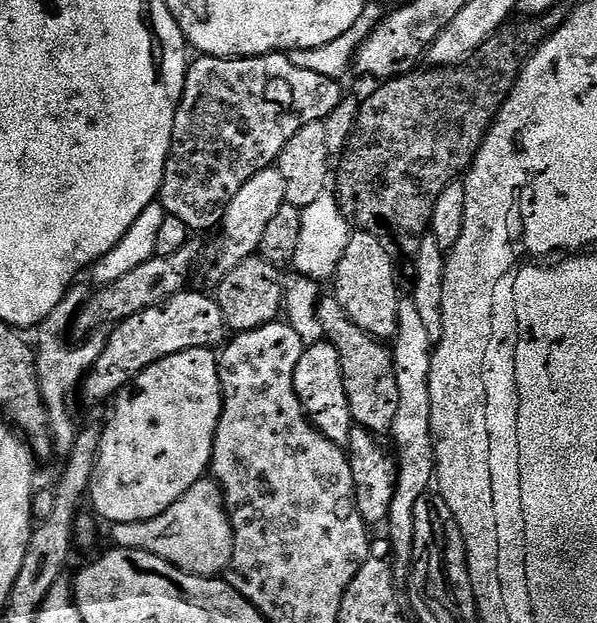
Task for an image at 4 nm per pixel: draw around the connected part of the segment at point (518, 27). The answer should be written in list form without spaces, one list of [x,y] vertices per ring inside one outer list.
[[[522,18],[519,24],[513,24],[491,36],[462,64],[426,66],[406,72],[403,76],[395,76],[392,80],[379,83],[378,89],[359,106],[354,134],[348,140],[354,148],[358,148],[358,152],[350,156],[350,164],[346,164],[346,168],[339,164],[336,168],[338,207],[355,229],[377,233],[378,224],[383,224],[404,251],[417,254],[421,240],[430,232],[436,198],[440,198],[447,186],[455,183],[469,169],[474,155],[494,125],[498,111],[510,97],[510,91],[522,72],[522,65],[542,43],[542,24],[534,24],[529,18]]]

